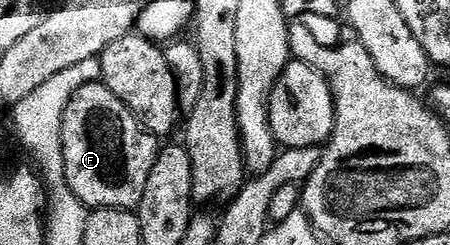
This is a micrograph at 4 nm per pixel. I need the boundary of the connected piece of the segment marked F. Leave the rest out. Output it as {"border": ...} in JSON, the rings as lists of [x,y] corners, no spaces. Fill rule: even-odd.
{"border":[[[100,81],[73,93],[69,109],[65,109],[63,148],[67,184],[87,208],[135,209],[143,200],[145,185],[149,185],[149,173],[153,173],[161,143]]]}

